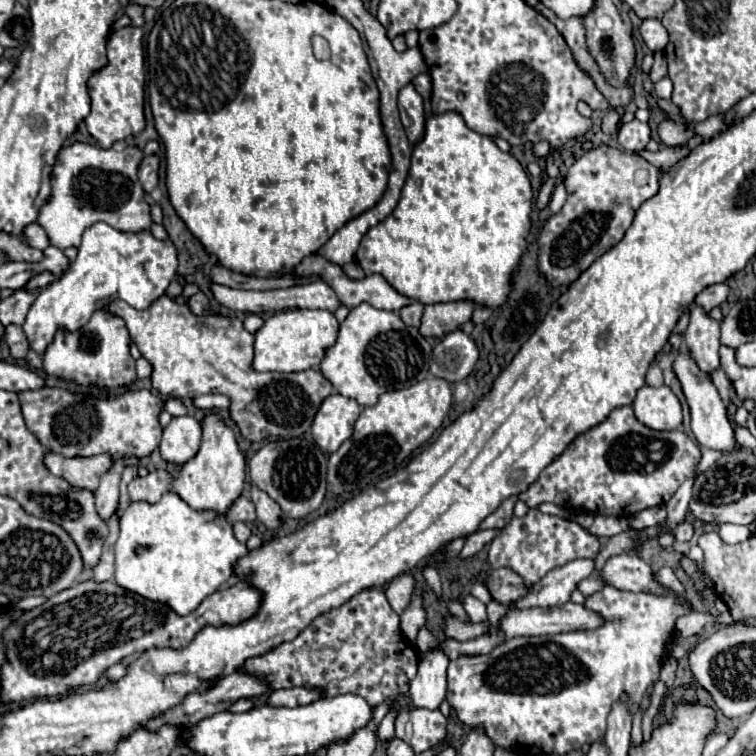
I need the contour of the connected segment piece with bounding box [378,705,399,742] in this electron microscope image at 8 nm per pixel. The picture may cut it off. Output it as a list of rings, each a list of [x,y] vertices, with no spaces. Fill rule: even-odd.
[[[395,705],[389,710],[378,728],[379,738],[384,742],[389,742],[395,737],[394,722],[399,714],[399,706]]]

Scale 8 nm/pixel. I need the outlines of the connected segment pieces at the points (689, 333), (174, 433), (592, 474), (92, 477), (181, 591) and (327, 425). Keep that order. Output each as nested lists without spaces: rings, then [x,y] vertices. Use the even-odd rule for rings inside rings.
[[[692,305],[690,325],[686,329],[686,347],[696,359],[698,367],[710,375],[720,365],[720,321],[712,319],[706,309]]]
[[[174,417],[168,427],[164,427],[166,439],[166,461],[174,465],[184,465],[198,453],[202,445],[202,427],[192,417]]]
[[[628,405],[614,409],[604,423],[578,435],[518,499],[528,507],[556,503],[564,509],[630,517],[642,509],[666,505],[684,479],[692,475],[698,457],[698,445],[684,431],[654,431],[642,425]]]
[[[48,453],[44,457],[46,467],[56,475],[66,479],[76,489],[96,491],[100,485],[102,473],[110,471],[112,457],[110,455],[96,455],[96,457],[74,457],[66,459],[62,455]]]
[[[166,493],[154,505],[128,505],[120,519],[120,537],[114,545],[114,553],[114,581],[118,585],[150,601],[170,605],[178,615],[188,615],[202,599],[218,591],[218,587],[230,579],[234,563],[244,557],[248,549],[236,541],[226,517],[194,511],[176,493]]]
[[[338,393],[326,397],[312,423],[312,435],[316,445],[322,451],[334,453],[334,449],[338,449],[346,439],[352,437],[354,421],[358,419],[358,415],[360,405],[354,399]]]

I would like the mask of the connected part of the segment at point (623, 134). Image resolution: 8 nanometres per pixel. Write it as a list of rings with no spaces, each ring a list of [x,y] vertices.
[[[638,119],[624,123],[618,131],[618,143],[622,145],[622,149],[638,153],[646,147],[646,143],[650,141],[650,127],[648,123],[642,123]]]

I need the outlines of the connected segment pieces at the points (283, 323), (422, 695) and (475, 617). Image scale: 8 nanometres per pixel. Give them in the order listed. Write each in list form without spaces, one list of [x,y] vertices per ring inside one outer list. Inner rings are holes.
[[[286,309],[270,319],[266,319],[264,327],[256,333],[254,341],[254,361],[252,367],[256,371],[306,371],[316,369],[326,355],[326,349],[334,345],[338,339],[340,323],[330,311],[310,311],[310,309]]]
[[[430,651],[418,663],[418,675],[410,683],[410,707],[440,709],[446,695],[448,657],[442,651]]]
[[[466,595],[462,605],[464,605],[464,609],[472,621],[484,621],[486,619],[486,605],[482,601],[478,601],[476,597]]]

